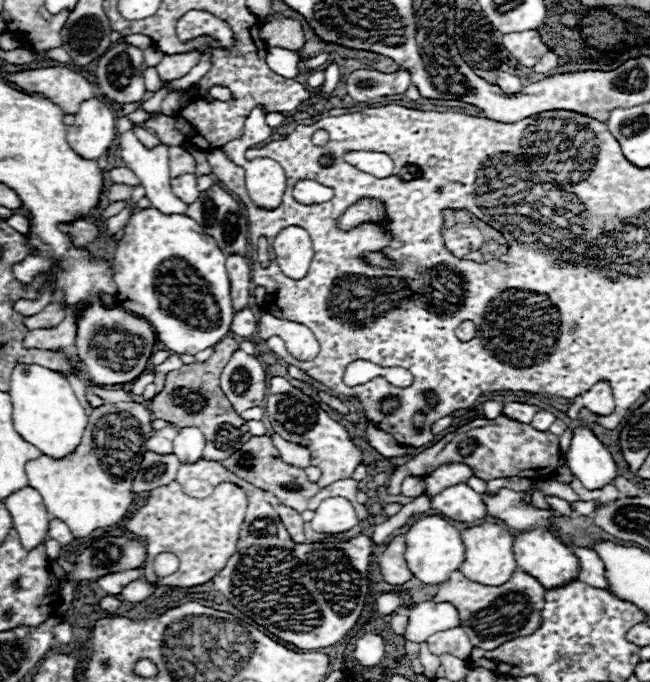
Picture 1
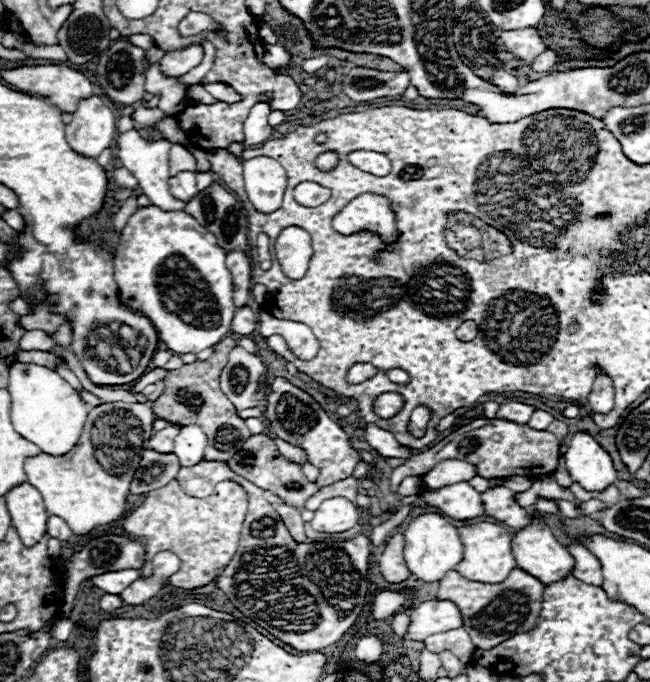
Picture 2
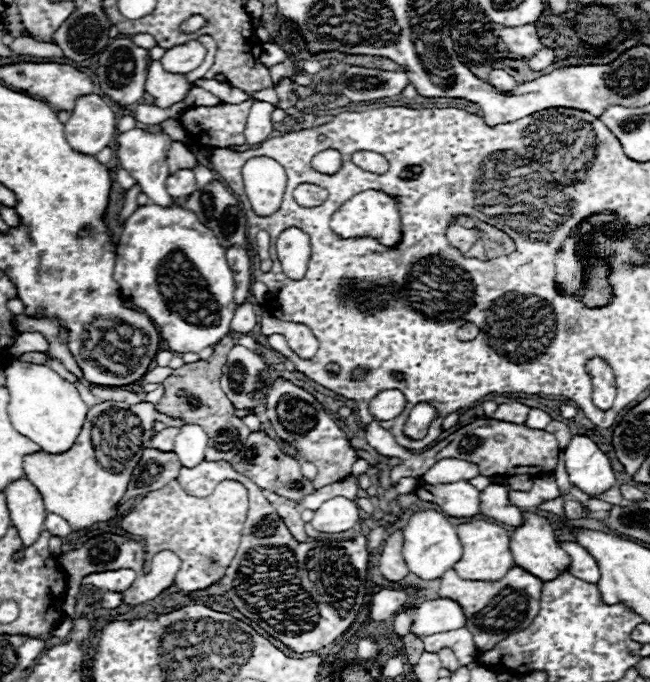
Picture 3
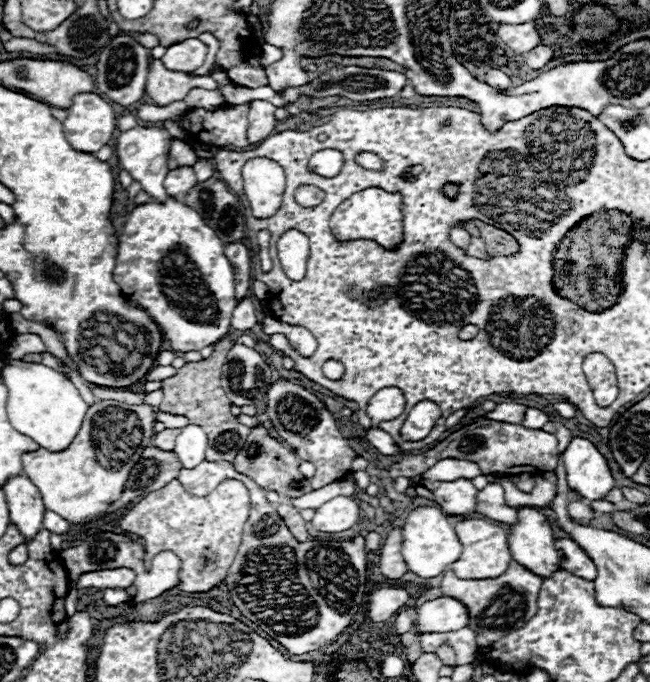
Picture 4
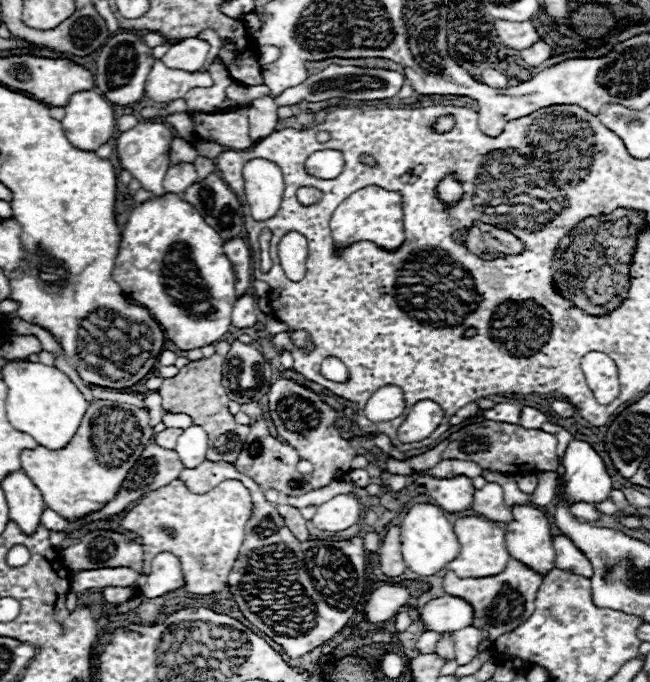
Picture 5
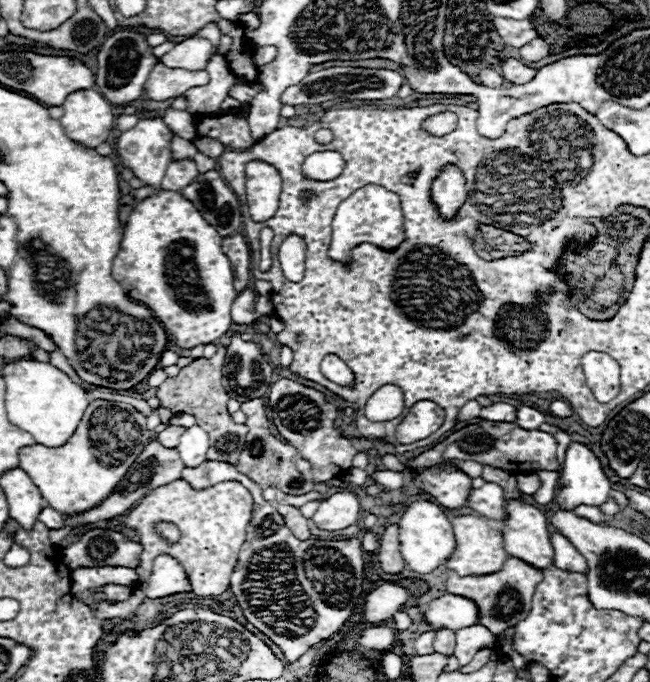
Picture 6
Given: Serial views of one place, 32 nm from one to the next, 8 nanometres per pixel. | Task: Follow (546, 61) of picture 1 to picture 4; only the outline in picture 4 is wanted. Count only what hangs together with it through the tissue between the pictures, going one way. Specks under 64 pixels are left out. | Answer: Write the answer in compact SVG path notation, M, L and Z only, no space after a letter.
M540 44L538 48L534 48L532 52L528 52L528 54L524 54L524 60L526 60L526 64L532 68L532 70L540 70L540 68L544 68L550 60L552 60L552 50L548 48L548 46L544 46L544 44Z

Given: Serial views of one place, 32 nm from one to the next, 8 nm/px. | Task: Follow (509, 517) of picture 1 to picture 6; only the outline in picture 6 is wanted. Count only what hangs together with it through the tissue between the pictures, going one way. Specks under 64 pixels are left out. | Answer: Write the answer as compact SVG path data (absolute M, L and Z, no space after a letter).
M486 482L482 488L472 490L472 496L468 500L468 506L492 520L506 520L508 512L504 506L504 498L502 498L502 488L494 482Z

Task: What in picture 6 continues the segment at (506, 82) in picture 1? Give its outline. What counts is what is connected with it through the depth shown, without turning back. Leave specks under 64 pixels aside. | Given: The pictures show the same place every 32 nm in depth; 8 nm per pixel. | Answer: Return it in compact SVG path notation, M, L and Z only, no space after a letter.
M482 70L480 74L478 74L478 82L480 84L484 84L484 86L504 86L504 78L500 76L500 72L496 72L496 70Z

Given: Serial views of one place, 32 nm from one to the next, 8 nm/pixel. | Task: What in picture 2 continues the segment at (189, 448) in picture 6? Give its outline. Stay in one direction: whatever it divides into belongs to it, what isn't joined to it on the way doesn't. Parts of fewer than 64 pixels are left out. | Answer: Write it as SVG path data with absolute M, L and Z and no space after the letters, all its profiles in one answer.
M182 426L180 434L174 440L174 454L182 466L198 464L204 458L206 434L200 426Z

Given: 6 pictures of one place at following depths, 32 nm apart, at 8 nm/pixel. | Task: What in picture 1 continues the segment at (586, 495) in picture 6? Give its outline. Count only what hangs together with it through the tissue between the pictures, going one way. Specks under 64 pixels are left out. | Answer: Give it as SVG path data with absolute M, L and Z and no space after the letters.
M588 426L574 430L570 450L566 452L566 466L588 490L602 488L616 478L616 462L612 454Z

